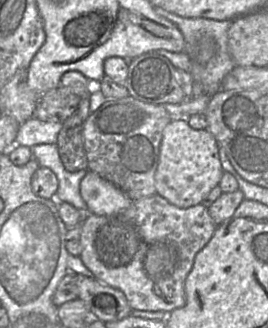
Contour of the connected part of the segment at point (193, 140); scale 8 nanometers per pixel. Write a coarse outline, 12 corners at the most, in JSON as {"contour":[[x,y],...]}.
{"contour":[[171,119],[156,193],[180,208],[201,203],[224,172],[207,129]]}

